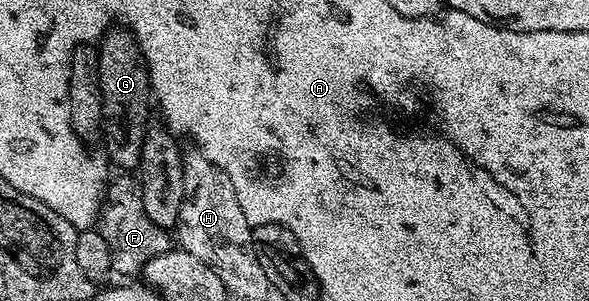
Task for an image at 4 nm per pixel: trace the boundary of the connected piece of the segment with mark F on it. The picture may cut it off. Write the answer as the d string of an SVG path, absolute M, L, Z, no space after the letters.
M118 174L118 177L111 179L107 183L102 201L102 210L100 213L100 231L104 236L105 242L108 242L108 250L111 254L111 266L115 273L122 275L119 277L130 278L133 272L141 273L145 269L148 262L152 262L152 258L156 258L160 254L168 252L172 248L172 236L169 231L160 226L156 226L156 222L152 222L152 218L148 218L148 214L144 214L144 198L142 197L142 186L137 179L130 174Z

